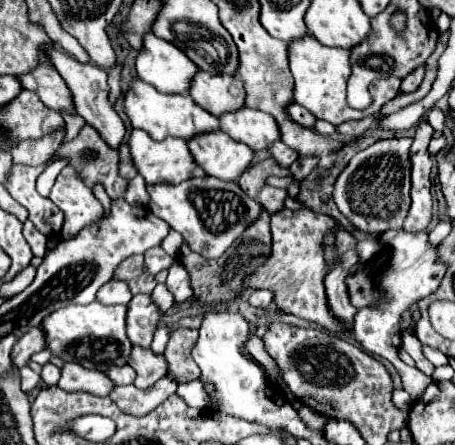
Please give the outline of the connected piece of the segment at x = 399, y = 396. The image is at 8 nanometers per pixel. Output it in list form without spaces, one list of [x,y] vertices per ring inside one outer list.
[[[394,389],[392,401],[394,401],[394,405],[396,405],[398,409],[402,409],[402,411],[408,411],[408,409],[412,407],[412,399],[410,399],[410,395],[408,395],[404,389]]]

